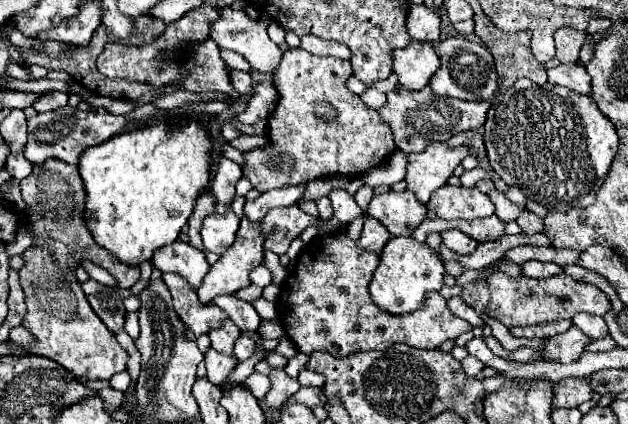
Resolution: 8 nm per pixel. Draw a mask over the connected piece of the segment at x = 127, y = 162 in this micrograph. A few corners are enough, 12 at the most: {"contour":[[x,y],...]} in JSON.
{"contour":[[194,121],[80,155],[86,227],[136,267],[176,241],[208,187]]}

